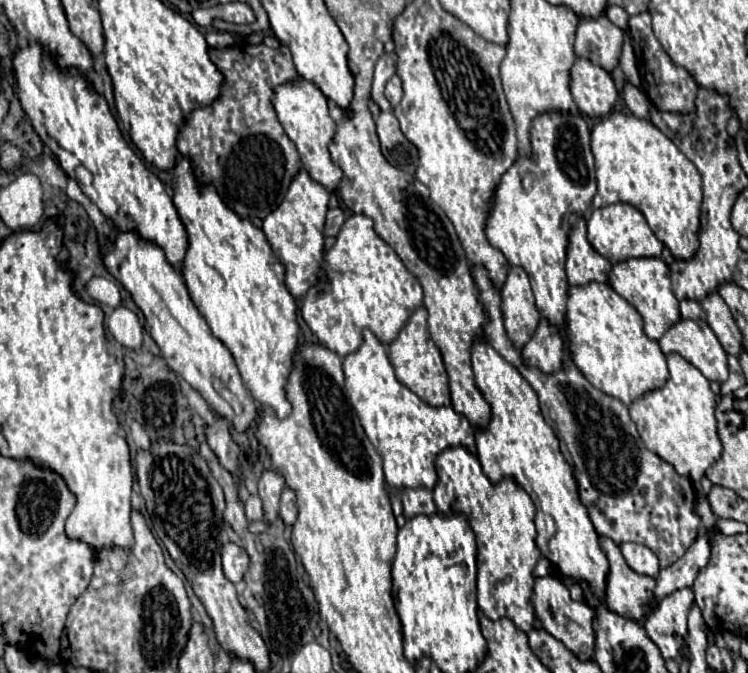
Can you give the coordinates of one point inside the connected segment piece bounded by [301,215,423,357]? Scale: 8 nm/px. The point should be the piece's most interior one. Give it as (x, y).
(362, 284)

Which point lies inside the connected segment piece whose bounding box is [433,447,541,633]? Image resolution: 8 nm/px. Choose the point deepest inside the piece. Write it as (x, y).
(501, 514)

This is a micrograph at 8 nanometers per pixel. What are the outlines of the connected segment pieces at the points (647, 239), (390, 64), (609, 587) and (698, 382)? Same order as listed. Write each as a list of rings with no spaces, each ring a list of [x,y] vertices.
[[[613,203],[601,209],[593,209],[587,219],[587,239],[593,249],[607,257],[611,263],[631,257],[661,257],[663,251],[663,243],[655,237],[643,213],[629,203]]]
[[[385,53],[379,57],[377,65],[375,65],[375,77],[373,77],[373,89],[371,89],[371,99],[381,107],[381,111],[389,111],[389,101],[383,95],[385,83],[389,81],[389,77],[395,75],[395,53]]]
[[[599,535],[599,545],[603,549],[603,553],[607,555],[609,559],[609,573],[607,573],[607,581],[605,581],[605,597],[603,599],[597,599],[589,587],[587,581],[577,581],[577,579],[571,579],[571,577],[565,577],[565,575],[559,575],[561,581],[571,587],[571,585],[581,585],[583,593],[585,593],[585,601],[589,607],[599,607],[599,605],[607,605],[607,609],[615,611],[617,615],[621,617],[629,617],[633,621],[639,621],[643,623],[643,619],[649,615],[649,609],[647,609],[647,603],[653,601],[653,587],[655,587],[655,579],[653,577],[647,577],[647,575],[639,575],[635,573],[625,561],[623,561],[623,555],[617,547],[615,541],[609,541],[609,537],[605,535]]]
[[[669,353],[667,365],[669,365],[667,383],[635,399],[629,405],[629,415],[635,421],[647,449],[655,451],[661,459],[671,463],[679,475],[697,481],[705,475],[705,469],[721,457],[721,441],[717,437],[717,421],[715,421],[715,393],[709,389],[709,381],[703,377],[703,373],[697,367],[689,365],[689,361],[685,361],[679,353]]]

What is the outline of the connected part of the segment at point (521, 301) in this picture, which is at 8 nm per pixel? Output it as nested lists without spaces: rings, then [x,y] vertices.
[[[509,267],[507,279],[501,287],[501,299],[505,331],[517,347],[523,347],[539,323],[539,311],[535,307],[529,277],[521,267]]]

